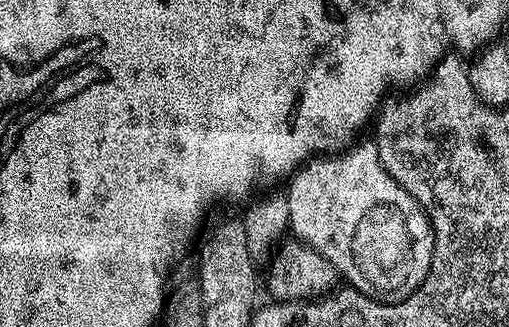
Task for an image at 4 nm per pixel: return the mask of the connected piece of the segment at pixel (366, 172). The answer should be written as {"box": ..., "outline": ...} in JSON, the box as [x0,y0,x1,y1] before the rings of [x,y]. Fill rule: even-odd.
{"box":[285,145,433,302],"outline":[[[354,145],[352,148],[346,149],[344,152],[334,153],[332,156],[314,157],[312,160],[305,162],[304,165],[288,179],[287,185],[289,185],[289,190],[287,190],[285,194],[287,205],[290,209],[288,229],[292,231],[292,233],[297,233],[294,235],[304,235],[301,233],[305,230],[305,210],[341,210],[338,212],[337,218],[331,219],[330,222],[326,224],[325,230],[319,231],[318,234],[308,235],[307,241],[309,245],[312,246],[313,249],[318,250],[323,257],[330,259],[338,275],[340,275],[344,281],[346,278],[346,280],[349,281],[346,283],[363,296],[367,296],[376,302],[403,302],[407,296],[414,294],[419,288],[419,284],[423,284],[423,280],[429,271],[429,264],[431,262],[431,256],[433,255],[433,229],[429,224],[429,218],[425,213],[425,209],[382,168],[381,160],[376,149],[374,149],[372,145],[356,146],[357,145]]]}

